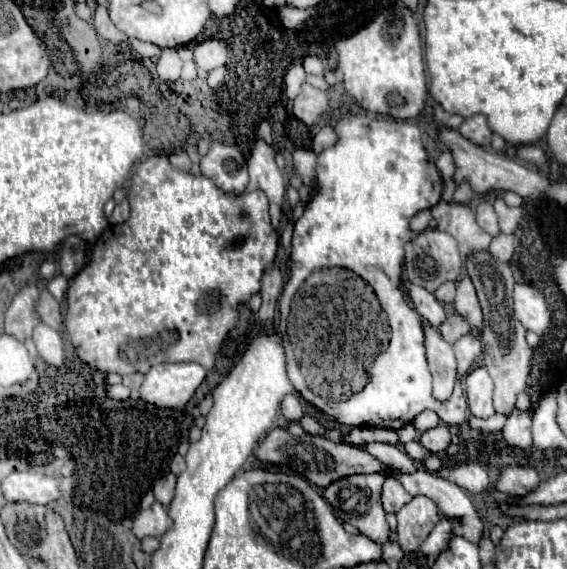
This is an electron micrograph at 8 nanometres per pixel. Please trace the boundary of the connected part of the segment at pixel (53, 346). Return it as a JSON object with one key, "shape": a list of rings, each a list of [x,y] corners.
{"shape":[[[38,324],[34,328],[34,336],[32,338],[34,338],[38,354],[44,358],[46,364],[62,366],[62,362],[64,362],[62,338],[60,338],[60,334],[54,328],[50,328],[46,324]]]}

